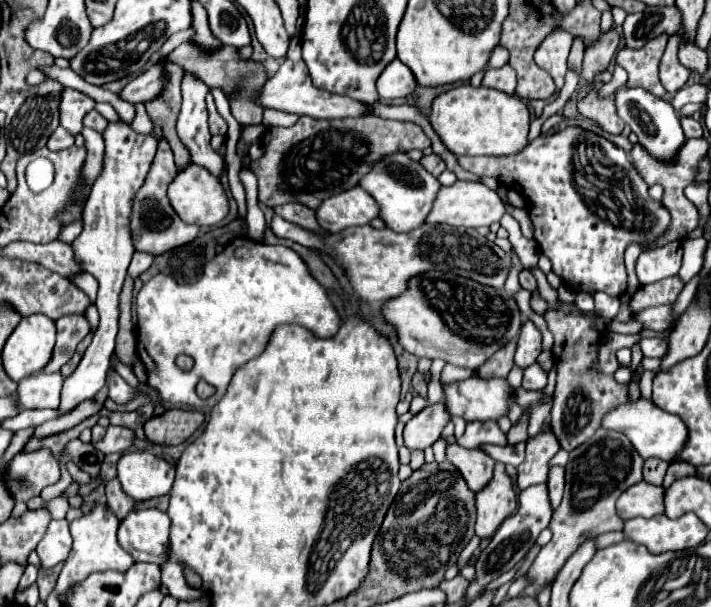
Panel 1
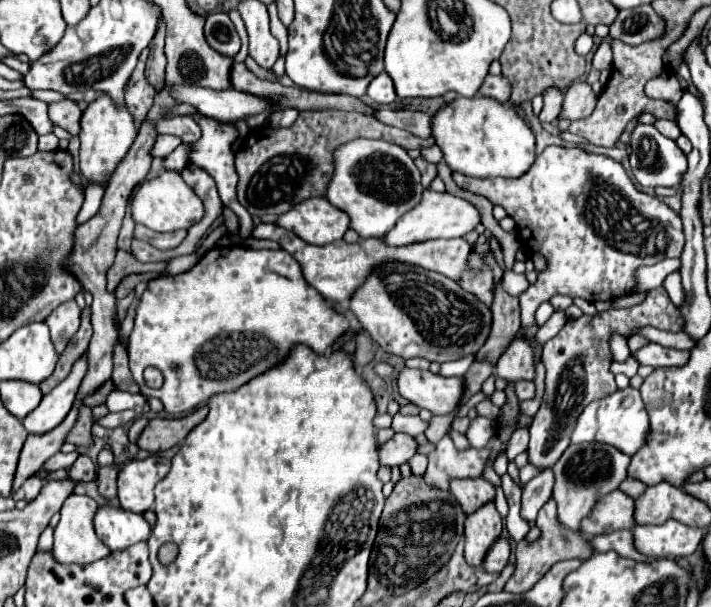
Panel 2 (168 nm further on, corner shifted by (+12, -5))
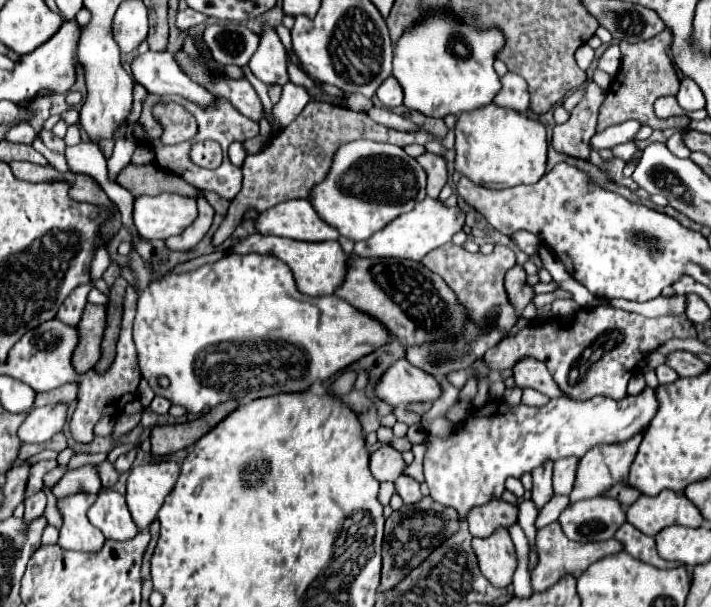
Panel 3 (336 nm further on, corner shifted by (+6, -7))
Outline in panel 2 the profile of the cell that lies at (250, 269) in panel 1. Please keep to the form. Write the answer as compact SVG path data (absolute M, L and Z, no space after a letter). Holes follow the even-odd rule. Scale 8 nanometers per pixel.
M230 245L230 247L214 247L210 249L190 271L186 273L180 273L176 277L158 277L158 279L152 279L148 283L148 289L142 293L140 297L140 303L136 307L136 315L134 315L134 329L130 333L130 349L128 349L128 357L130 357L130 371L136 379L136 383L140 385L140 393L142 395L148 395L148 397L158 397L162 403L164 403L164 409L168 413L190 413L194 411L198 405L206 403L212 395L218 395L218 393L230 393L230 391L236 391L238 387L242 387L244 383L252 381L254 377L278 367L292 351L292 347L296 343L302 343L306 347L310 347L314 353L318 355L324 355L326 349L330 345L334 345L334 341L338 341L346 331L350 329L350 321L344 313L338 313L332 305L328 305L328 301L318 293L314 291L312 287L308 287L308 283L304 281L304 275L300 271L300 265L296 263L296 259L292 259L286 251L282 249L250 249L250 247L244 247L244 245ZM152 365L152 367L158 367L164 375L164 387L162 389L150 389L146 383L144 383L144 377L142 377L142 371Z

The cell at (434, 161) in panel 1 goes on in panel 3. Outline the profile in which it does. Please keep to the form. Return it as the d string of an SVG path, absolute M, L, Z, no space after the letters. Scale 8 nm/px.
M424 153L416 161L428 173L428 187L426 187L428 195L436 199L438 193L440 193L440 189L448 183L448 167L446 167L446 161L442 157L434 155L434 153Z

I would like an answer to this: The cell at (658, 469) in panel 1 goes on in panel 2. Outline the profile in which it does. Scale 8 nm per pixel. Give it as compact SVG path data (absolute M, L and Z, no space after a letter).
M626 477L622 483L620 483L620 487L618 487L622 493L628 493L628 495L632 495L632 499L636 499L636 497L640 497L640 493L644 493L644 489L646 489L646 485L642 483L642 481L638 481L638 479L632 479L632 477Z

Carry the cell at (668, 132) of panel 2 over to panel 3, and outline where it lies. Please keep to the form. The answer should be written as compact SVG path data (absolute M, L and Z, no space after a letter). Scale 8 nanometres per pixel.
M680 129L680 131L676 131L672 137L668 137L668 141L666 141L668 149L670 149L676 157L690 157L690 149L688 149L686 143L684 143L684 135L686 135L688 131L690 131L690 129Z

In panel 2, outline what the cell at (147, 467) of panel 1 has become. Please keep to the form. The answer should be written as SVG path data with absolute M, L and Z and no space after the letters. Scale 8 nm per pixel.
M152 455L148 459L130 461L118 475L120 505L132 513L142 515L154 505L154 487L170 471L170 459Z

